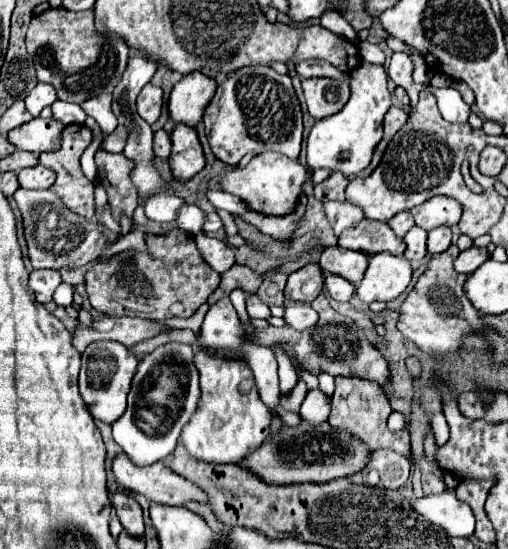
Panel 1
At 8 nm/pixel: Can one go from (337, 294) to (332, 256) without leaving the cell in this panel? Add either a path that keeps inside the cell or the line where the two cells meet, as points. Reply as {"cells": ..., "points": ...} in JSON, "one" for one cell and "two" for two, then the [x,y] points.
{"cells":"two","points":[[326,275],[339,275],[339,277],[347,279],[347,281],[350,281],[354,286],[356,286]]}

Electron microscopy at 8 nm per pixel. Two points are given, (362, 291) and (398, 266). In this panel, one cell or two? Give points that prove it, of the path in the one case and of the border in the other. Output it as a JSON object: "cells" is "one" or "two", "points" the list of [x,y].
{"cells":"one","points":[[379,277]]}

